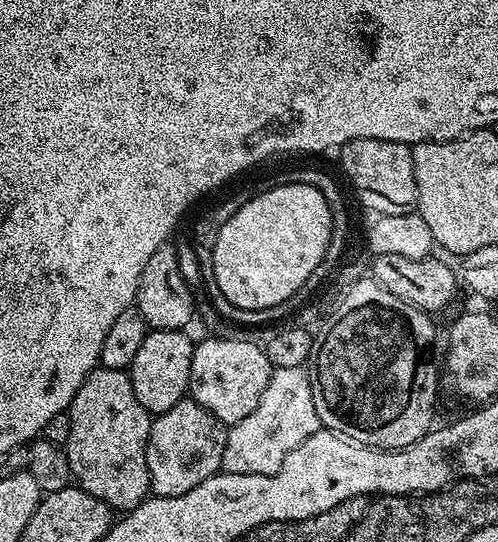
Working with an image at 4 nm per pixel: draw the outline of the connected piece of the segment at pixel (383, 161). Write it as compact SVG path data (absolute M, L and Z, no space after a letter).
M354 139L339 146L340 165L356 188L356 197L376 215L406 215L416 209L416 180L409 146L386 139Z

